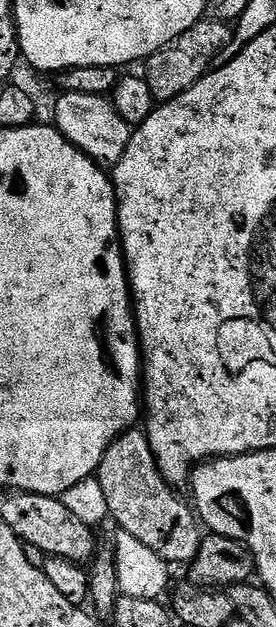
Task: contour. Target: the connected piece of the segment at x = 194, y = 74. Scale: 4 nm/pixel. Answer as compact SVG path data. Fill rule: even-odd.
M202 19L186 34L174 38L162 50L158 50L146 61L148 69L142 72L152 91L153 101L163 102L178 98L178 94L186 94L190 86L194 86L209 72L212 61L232 40L233 29L223 20Z

